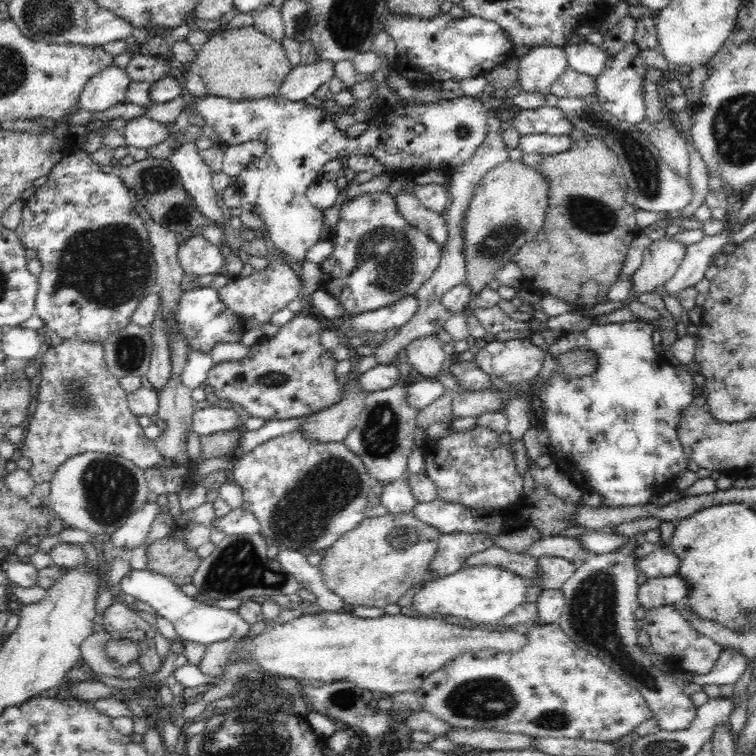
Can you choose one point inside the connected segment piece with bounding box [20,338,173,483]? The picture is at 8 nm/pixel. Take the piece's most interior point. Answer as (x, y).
(82, 408)

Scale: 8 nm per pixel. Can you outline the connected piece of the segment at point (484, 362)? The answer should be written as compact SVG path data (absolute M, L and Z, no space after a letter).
M529 336L480 343L473 361L490 377L502 378L508 384L522 384L538 376L544 356L544 348L533 344Z

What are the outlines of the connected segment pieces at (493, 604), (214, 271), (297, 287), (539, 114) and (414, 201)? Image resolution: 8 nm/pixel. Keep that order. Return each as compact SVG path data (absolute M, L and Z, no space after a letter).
M470 566L423 585L414 595L410 608L424 617L429 617L430 614L450 614L476 624L497 624L509 612L526 602L526 592L526 579L505 567Z
M193 234L177 252L182 270L196 276L218 275L218 270L225 263L220 247L221 244L210 243L201 234Z
M268 256L268 261L270 264L264 272L252 272L252 276L248 278L236 276L236 280L230 277L227 284L217 290L226 308L237 315L254 319L253 324L260 326L270 322L272 315L288 306L302 290L300 274L296 274L280 256L272 256L272 260L269 260Z
M544 105L534 110L522 110L512 118L512 126L521 136L547 134L550 136L568 136L574 129L573 123L557 107Z
M402 191L394 198L400 214L418 230L424 231L442 249L448 240L448 225L443 213L428 210L416 197L415 192Z

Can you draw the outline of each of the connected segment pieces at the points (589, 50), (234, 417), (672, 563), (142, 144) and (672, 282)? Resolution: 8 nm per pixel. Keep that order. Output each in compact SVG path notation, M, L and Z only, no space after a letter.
M583 40L579 44L569 44L565 47L568 66L583 75L597 77L606 66L605 50Z
M213 405L202 410L194 410L191 430L202 437L232 429L244 429L244 423L229 405Z
M659 542L655 549L636 561L639 574L646 578L669 577L677 574L680 559L673 553L670 542Z
M138 116L127 121L122 132L126 146L134 146L134 148L147 149L168 137L165 124L150 120L145 116Z
M723 230L713 236L705 235L701 241L688 245L676 274L662 286L666 294L676 297L685 288L700 282L706 269L713 264L712 255L718 256L721 248L730 242L731 232L732 230Z

